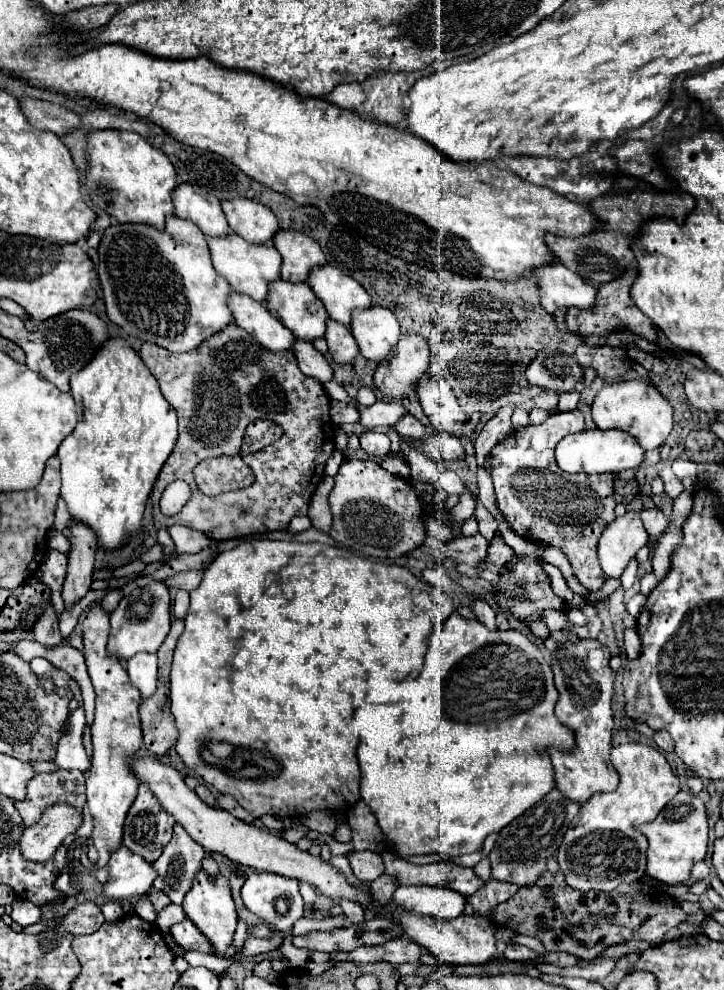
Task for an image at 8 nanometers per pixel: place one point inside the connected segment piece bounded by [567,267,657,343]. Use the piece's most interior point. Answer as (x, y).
(614, 310)

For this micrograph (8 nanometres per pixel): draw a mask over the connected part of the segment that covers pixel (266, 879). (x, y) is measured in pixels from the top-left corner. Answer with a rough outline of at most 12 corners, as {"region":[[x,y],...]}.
{"region":[[247,877],[245,907],[279,931],[303,917],[299,883]]}

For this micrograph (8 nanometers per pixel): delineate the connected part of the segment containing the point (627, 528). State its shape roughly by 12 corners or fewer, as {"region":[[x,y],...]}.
{"region":[[639,511],[617,517],[599,539],[607,577],[621,577],[649,543]]}

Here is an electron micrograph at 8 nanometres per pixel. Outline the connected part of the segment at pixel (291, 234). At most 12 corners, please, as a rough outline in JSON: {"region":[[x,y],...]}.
{"region":[[301,231],[273,237],[281,279],[303,283],[325,265],[317,241]]}

